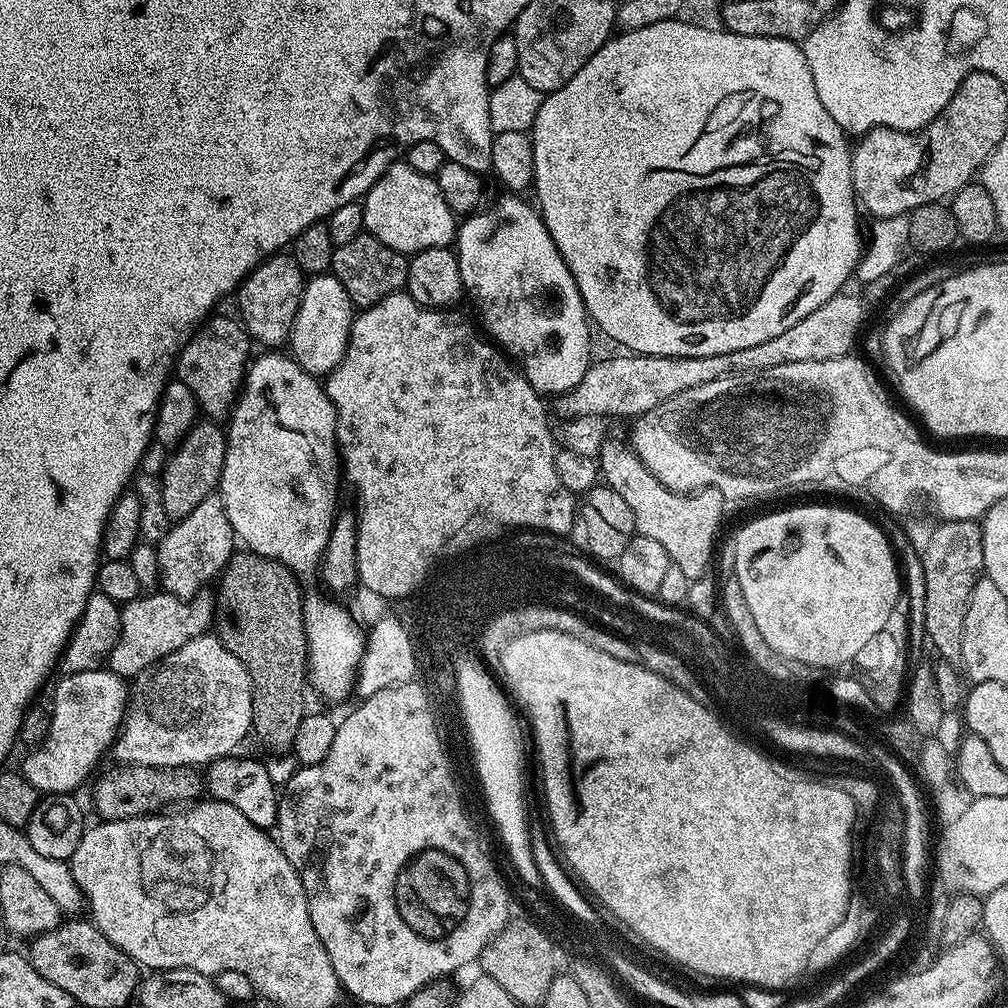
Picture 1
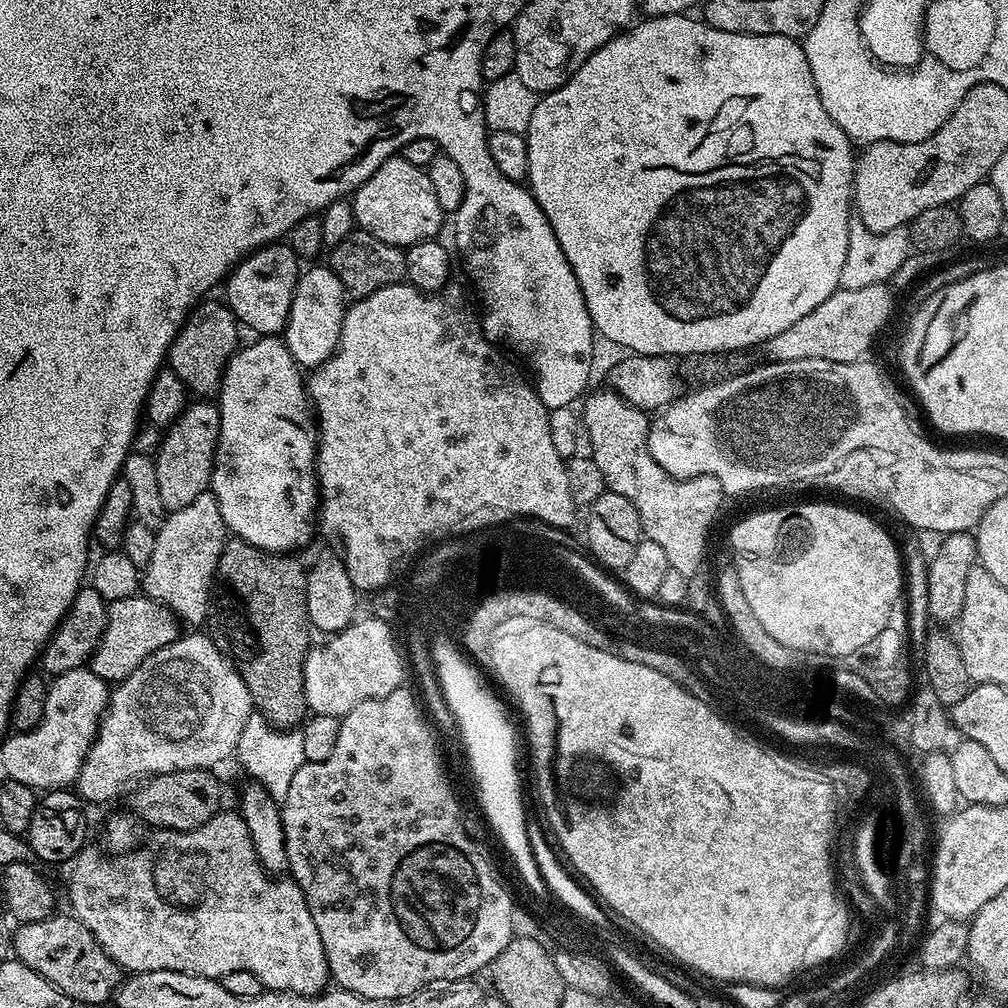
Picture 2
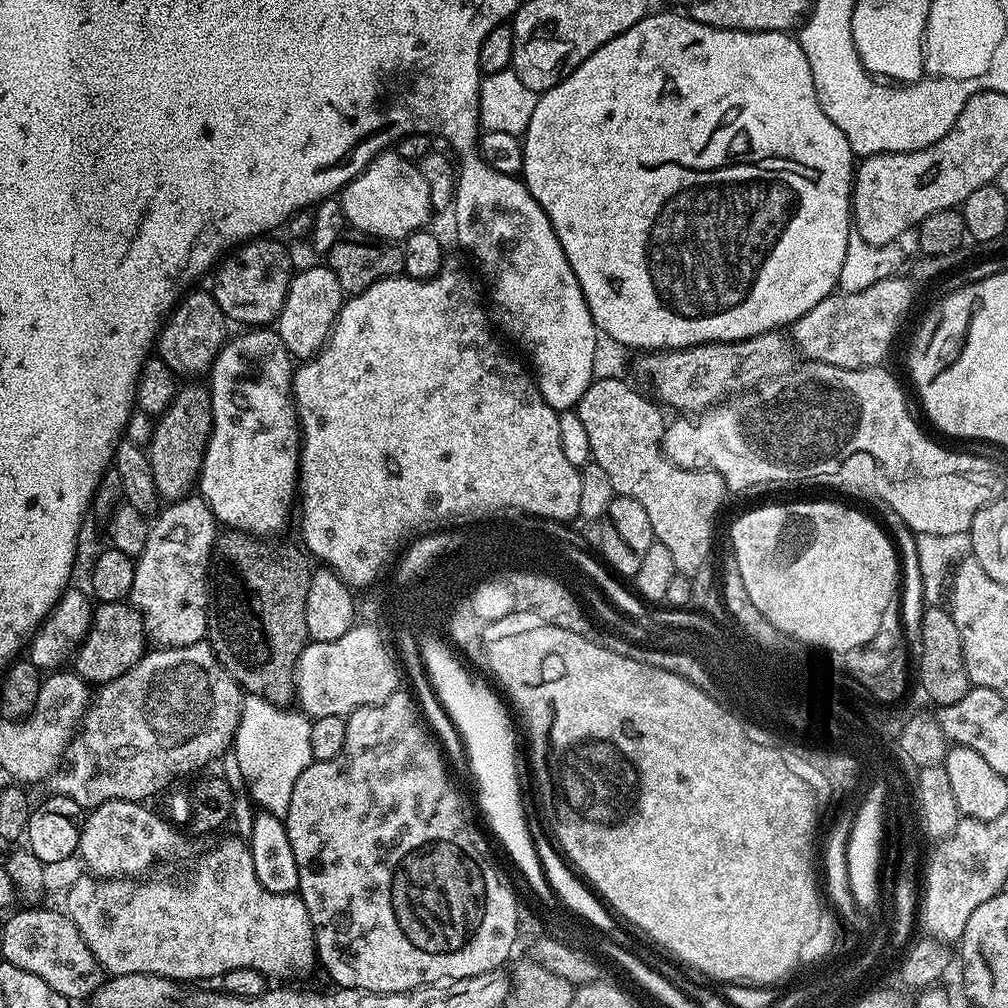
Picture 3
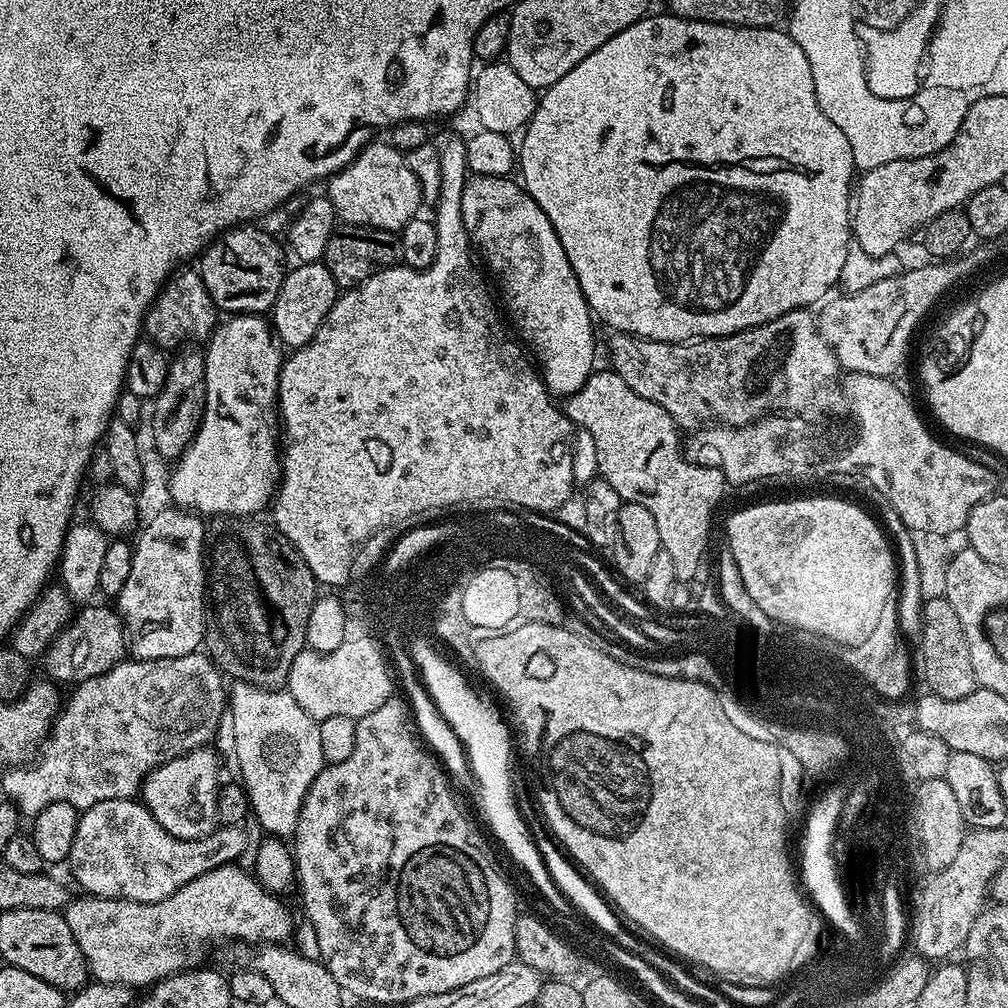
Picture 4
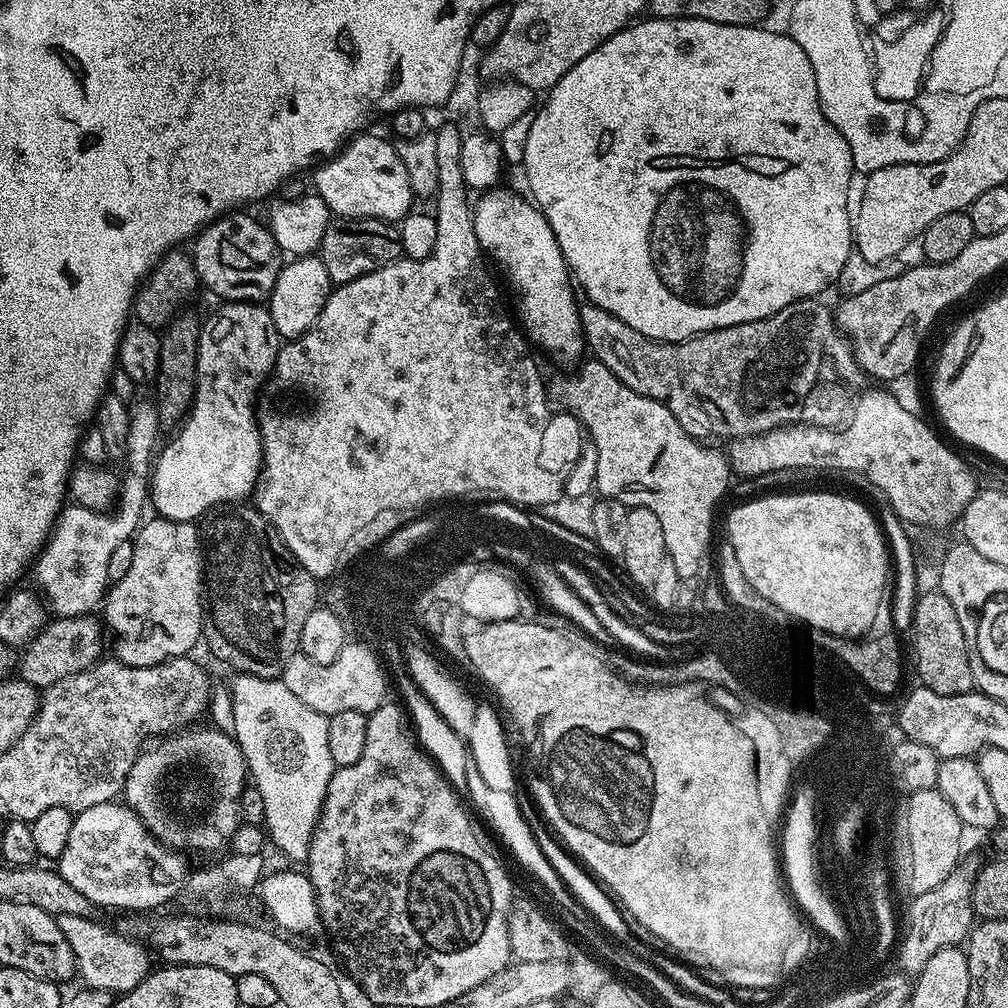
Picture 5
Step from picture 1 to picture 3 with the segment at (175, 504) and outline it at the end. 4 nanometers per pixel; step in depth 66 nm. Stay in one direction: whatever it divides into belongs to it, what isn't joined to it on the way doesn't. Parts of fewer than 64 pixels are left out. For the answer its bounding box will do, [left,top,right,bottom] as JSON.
[146,382,212,501]

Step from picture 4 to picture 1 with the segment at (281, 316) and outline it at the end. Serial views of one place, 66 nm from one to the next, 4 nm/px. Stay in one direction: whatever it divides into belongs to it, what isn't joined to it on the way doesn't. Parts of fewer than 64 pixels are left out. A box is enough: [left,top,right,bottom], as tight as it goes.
[288,274,354,377]

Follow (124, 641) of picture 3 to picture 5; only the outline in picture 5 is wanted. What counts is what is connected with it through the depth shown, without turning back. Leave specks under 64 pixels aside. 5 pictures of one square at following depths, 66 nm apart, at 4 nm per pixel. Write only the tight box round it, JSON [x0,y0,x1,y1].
[18,615,106,690]

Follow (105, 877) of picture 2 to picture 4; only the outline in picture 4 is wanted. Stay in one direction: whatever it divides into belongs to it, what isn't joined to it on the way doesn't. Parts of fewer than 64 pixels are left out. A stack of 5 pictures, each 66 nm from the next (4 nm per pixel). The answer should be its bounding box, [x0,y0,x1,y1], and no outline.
[62,862,292,990]

